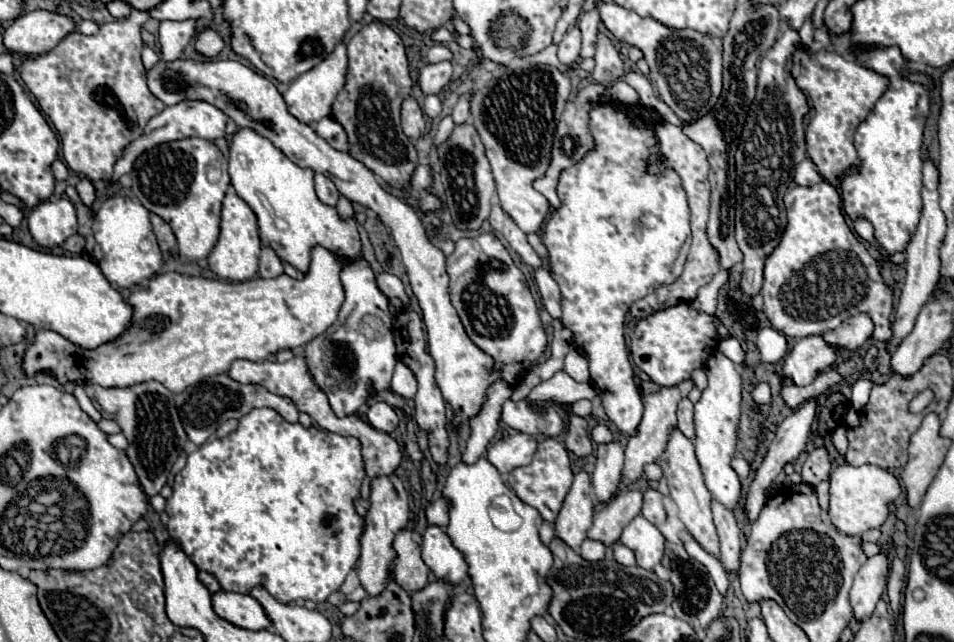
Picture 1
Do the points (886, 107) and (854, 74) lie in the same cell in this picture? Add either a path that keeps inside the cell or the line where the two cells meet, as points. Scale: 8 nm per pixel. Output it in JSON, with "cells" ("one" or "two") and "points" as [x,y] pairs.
{"cells":"two","points":[[862,122],[867,119],[867,116],[873,111],[875,104],[889,89],[890,78],[870,68],[865,68],[862,63],[854,58]]}

